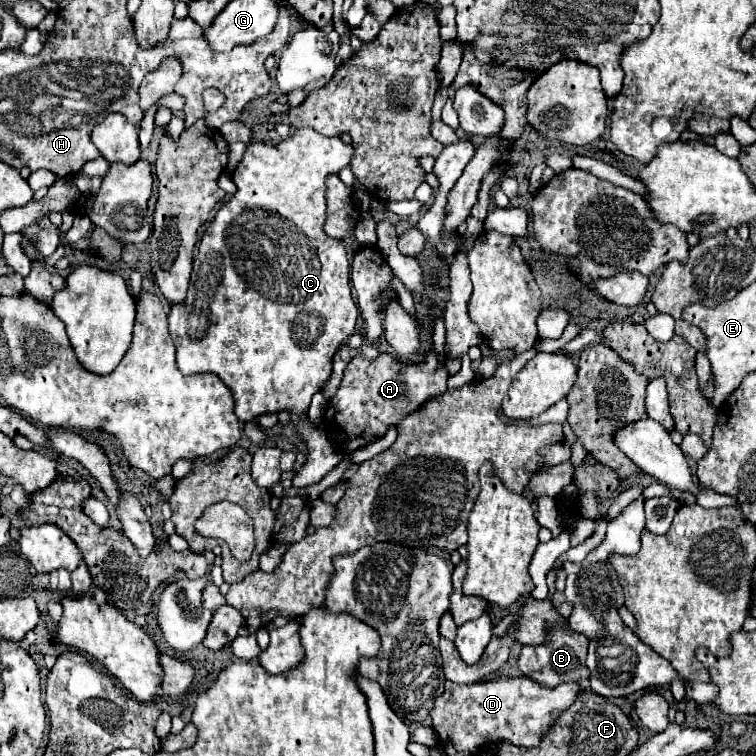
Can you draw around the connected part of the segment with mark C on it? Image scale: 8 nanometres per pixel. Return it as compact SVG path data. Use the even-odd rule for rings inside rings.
M312 128L294 130L294 134L290 138L286 138L284 142L280 142L278 146L268 146L268 144L258 144L258 142L248 144L248 150L246 150L242 162L238 164L238 168L232 174L232 180L238 186L238 192L218 210L216 218L210 222L208 230L204 232L198 254L194 258L194 270L192 270L192 276L190 276L190 286L188 286L186 300L180 302L180 304L174 304L170 308L170 314L168 314L170 334L172 334L172 340L176 344L176 364L182 370L182 374L196 374L196 372L214 372L214 374L218 374L224 380L224 384L230 386L230 390L234 394L236 416L242 422L250 422L252 418L256 418L260 414L266 414L266 412L280 412L280 410L290 410L292 412L290 418L294 420L296 428L300 430L302 438L308 444L308 462L302 466L302 470L298 470L296 478L292 480L292 484L296 488L306 488L306 486L318 484L342 460L342 452L334 444L334 440L330 440L324 430L318 430L318 428L312 428L310 424L306 424L302 420L302 412L308 410L312 396L318 390L322 390L324 382L328 380L328 376L332 372L332 356L340 348L340 344L344 344L348 340L348 336L354 334L354 326L356 326L356 318L358 318L358 308L356 308L356 304L350 296L350 286L348 286L350 264L348 264L348 258L346 258L346 248L340 240L334 240L324 232L324 222L326 222L326 178L330 174L338 174L342 168L346 168L352 160L352 154L354 154L352 144L346 144L340 138L326 138L318 132L314 132Z

